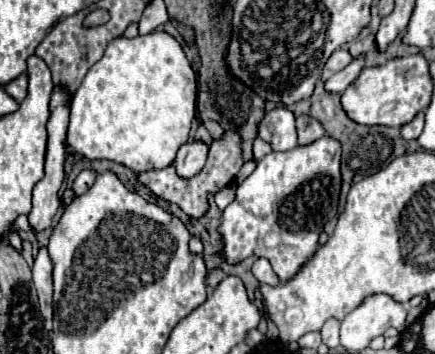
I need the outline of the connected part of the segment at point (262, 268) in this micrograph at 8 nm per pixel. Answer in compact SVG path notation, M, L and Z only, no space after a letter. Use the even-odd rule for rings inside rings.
M258 258L258 260L254 262L252 274L258 278L260 284L270 284L270 286L278 286L278 284L280 284L276 272L272 270L272 266L270 266L270 262L268 262L266 258Z

